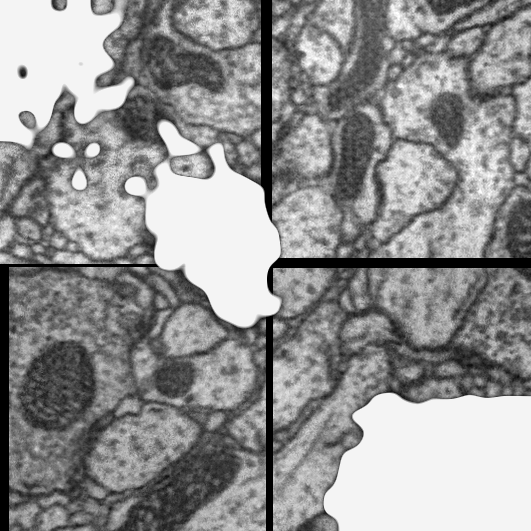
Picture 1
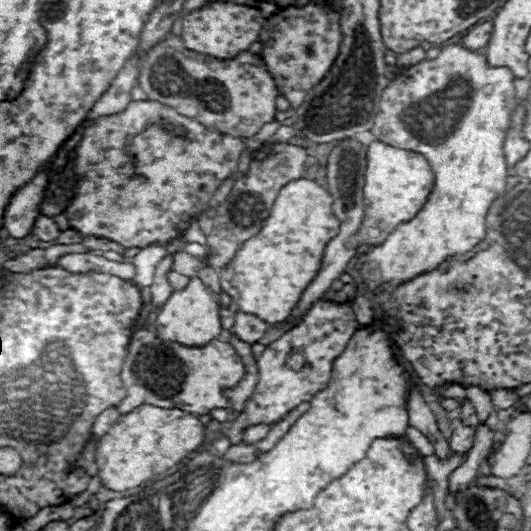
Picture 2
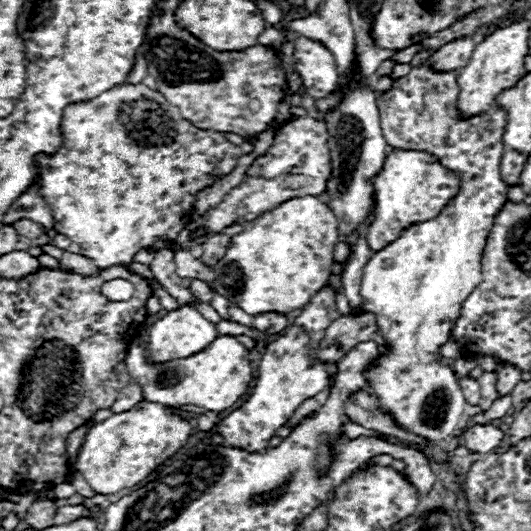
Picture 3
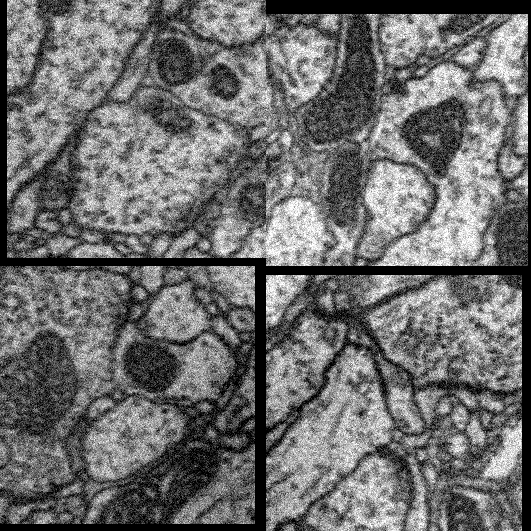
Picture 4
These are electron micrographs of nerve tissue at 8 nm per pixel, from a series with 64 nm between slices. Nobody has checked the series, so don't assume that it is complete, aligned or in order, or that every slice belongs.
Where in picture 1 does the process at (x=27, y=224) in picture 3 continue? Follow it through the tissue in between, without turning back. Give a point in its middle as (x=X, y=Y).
(x=28, y=228)

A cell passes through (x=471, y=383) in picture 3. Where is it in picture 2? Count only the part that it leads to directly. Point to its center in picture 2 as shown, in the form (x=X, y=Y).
(x=469, y=416)

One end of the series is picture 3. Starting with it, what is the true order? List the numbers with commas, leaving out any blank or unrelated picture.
3, 1, 4, 2

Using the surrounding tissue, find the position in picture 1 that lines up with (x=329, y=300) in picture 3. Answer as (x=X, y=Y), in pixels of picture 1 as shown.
(x=336, y=302)

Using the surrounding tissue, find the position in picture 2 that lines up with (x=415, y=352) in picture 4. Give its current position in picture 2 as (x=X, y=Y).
(x=425, y=343)

